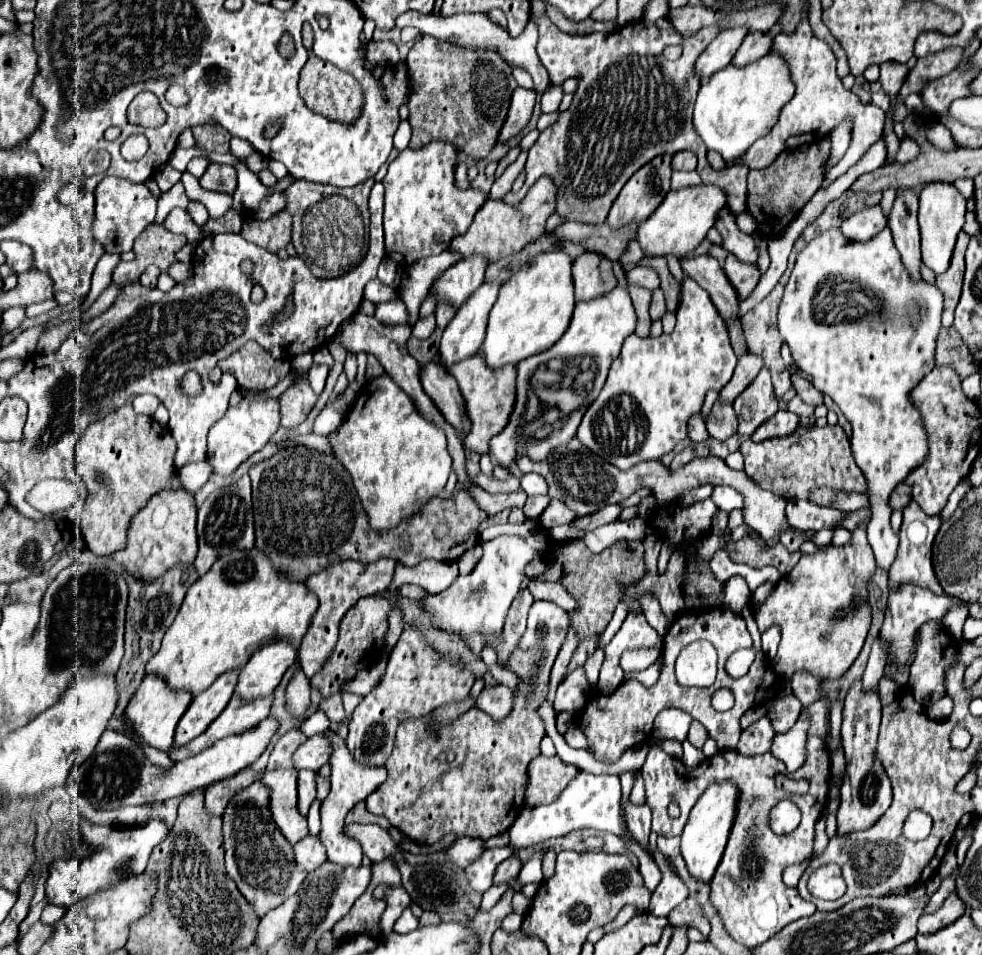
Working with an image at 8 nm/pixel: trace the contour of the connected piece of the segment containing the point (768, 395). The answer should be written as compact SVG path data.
M763 368L755 382L749 388L745 388L743 394L739 394L739 398L733 402L733 408L739 416L737 434L741 436L751 436L755 428L759 428L779 410L769 368Z

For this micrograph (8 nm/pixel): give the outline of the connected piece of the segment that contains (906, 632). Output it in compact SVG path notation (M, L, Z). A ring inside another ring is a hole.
M913 584L889 588L889 604L887 604L887 610L885 610L885 620L883 620L879 638L889 644L889 654L893 654L897 662L905 662L909 652L911 652L911 646L913 646L915 630L919 626L923 626L927 620L941 620L945 616L947 608L953 606L953 604L959 604L959 602L961 602L959 598L953 598L953 596L947 596L947 594L937 596L931 590L919 588L919 586L913 586Z

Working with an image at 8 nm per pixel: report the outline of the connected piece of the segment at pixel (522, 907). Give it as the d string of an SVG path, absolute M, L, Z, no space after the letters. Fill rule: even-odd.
M517 892L515 896L513 896L513 910L519 914L519 916L525 916L529 910L531 910L531 900L529 898L525 898L521 892Z

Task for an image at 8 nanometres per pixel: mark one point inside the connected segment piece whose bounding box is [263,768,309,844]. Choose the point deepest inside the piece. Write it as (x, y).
(283, 783)

